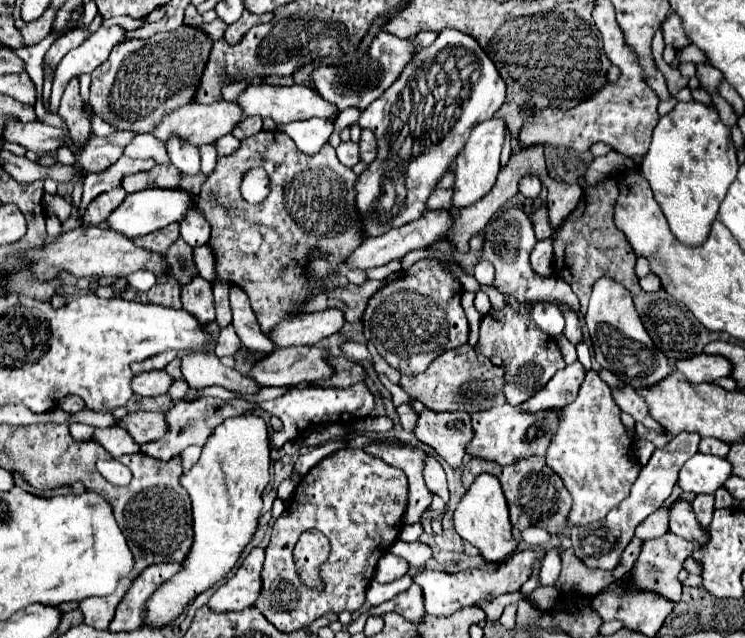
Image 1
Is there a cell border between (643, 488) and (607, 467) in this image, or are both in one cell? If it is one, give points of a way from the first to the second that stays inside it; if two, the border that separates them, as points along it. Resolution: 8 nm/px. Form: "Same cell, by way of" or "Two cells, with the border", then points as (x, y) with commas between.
Two cells, with the border (569, 527), (586, 526), (593, 522), (604, 520), (613, 508), (616, 508), (626, 497), (630, 496), (631, 488), (639, 477), (642, 467)

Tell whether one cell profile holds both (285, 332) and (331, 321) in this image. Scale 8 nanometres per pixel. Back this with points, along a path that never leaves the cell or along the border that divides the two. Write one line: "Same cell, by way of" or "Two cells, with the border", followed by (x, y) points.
Same cell, by way of (289, 335)

